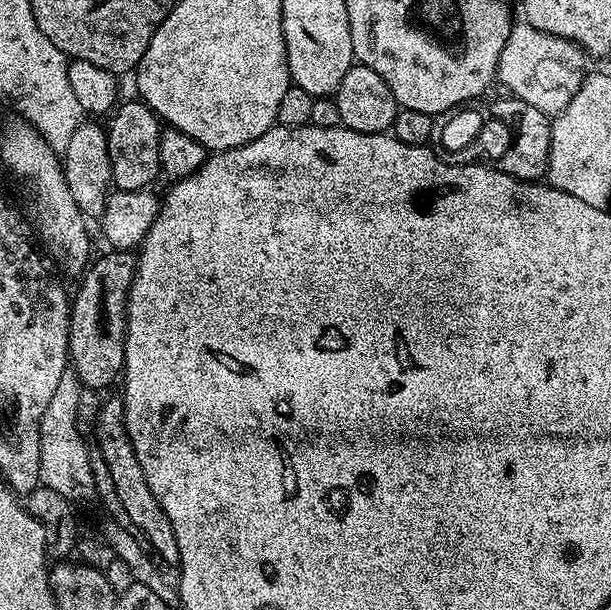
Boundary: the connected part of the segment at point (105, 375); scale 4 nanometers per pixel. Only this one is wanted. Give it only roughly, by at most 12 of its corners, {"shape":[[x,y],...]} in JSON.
{"shape":[[106,250],[69,309],[69,361],[104,392],[125,369],[137,255]]}

